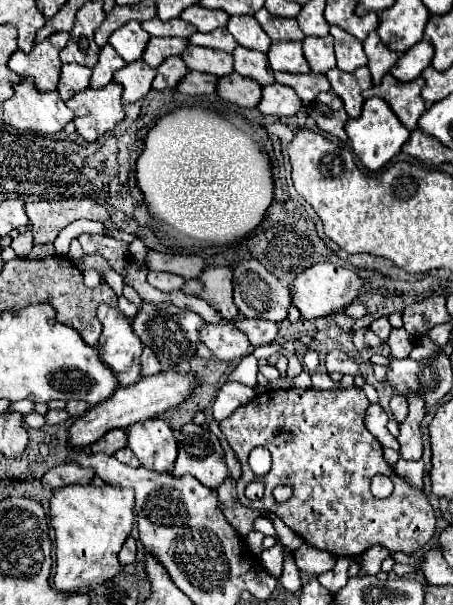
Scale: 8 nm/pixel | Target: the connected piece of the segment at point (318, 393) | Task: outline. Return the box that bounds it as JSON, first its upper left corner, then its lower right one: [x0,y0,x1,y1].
[220,386,436,558]

